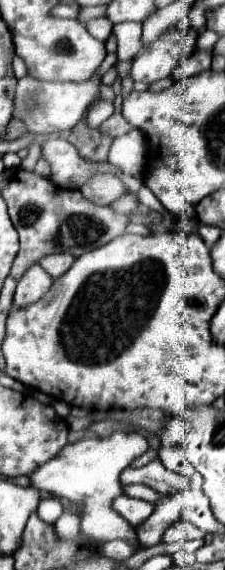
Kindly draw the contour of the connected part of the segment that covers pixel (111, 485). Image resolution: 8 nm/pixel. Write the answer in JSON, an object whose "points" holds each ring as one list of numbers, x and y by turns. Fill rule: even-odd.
{"points":[[114,432,108,438,84,438,80,442,66,444,54,458,50,458,42,466,38,466,32,474,28,474,28,480,30,480,30,486,36,488,42,494,50,494,54,498,66,498,70,502,84,502,84,504,88,504,90,506,90,524,82,524,82,530,84,530,84,536,88,536,88,538,94,540,94,544,104,544,108,540,118,540,120,538,120,540,126,540,126,542,138,546,140,542,138,542,134,526,126,518,122,518,118,512,114,512,110,508,110,504,112,504,112,500,116,496,122,494,120,472,124,468,128,468,128,464,136,456,142,456,146,450,148,450,146,438,140,436,140,434,136,434,136,432]]}

